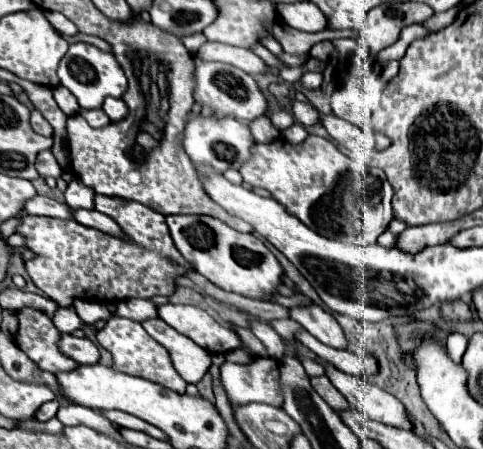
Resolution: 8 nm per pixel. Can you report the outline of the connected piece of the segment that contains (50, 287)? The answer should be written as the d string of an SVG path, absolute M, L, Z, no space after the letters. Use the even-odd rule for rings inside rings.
M96 194L96 210L114 218L120 228L130 234L132 242L106 236L92 228L80 226L76 220L60 220L48 216L24 216L18 232L26 236L26 246L36 252L34 260L26 262L26 270L32 282L60 306L70 306L74 298L86 300L126 300L126 298L150 298L156 294L170 296L174 292L174 278L184 274L188 262L180 258L168 226L162 214L156 210L124 200Z

